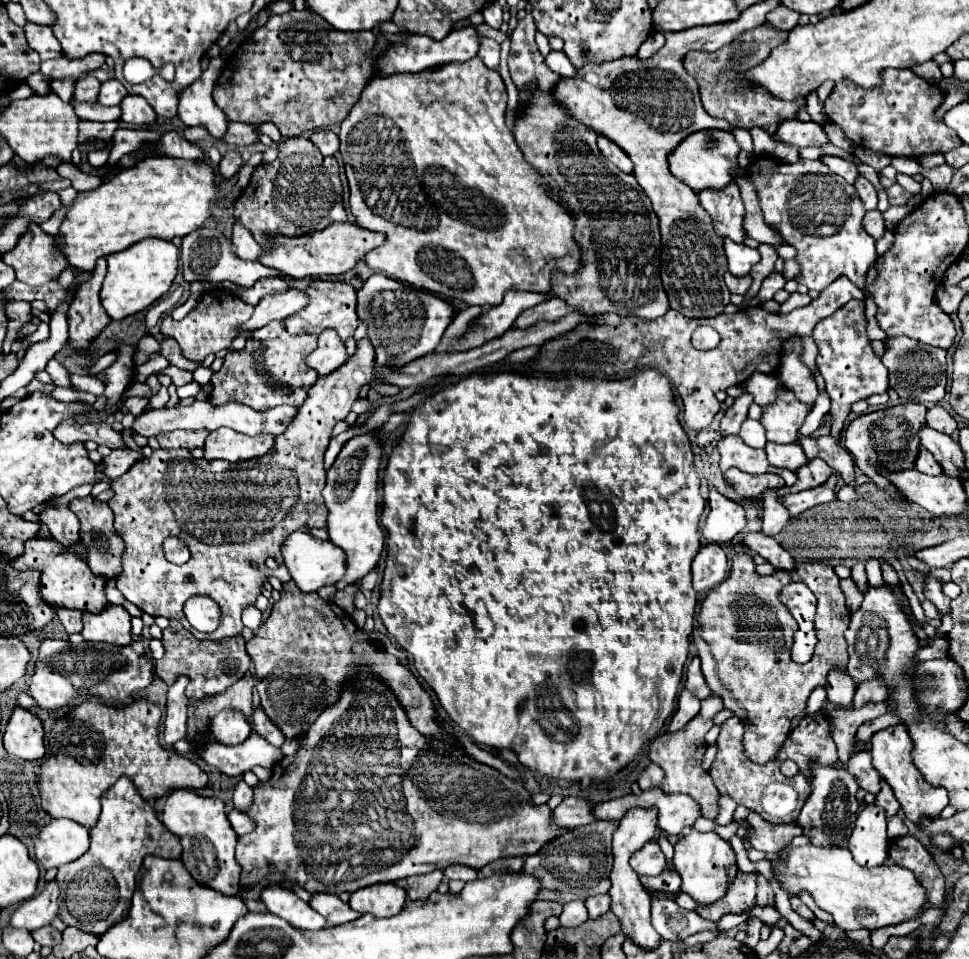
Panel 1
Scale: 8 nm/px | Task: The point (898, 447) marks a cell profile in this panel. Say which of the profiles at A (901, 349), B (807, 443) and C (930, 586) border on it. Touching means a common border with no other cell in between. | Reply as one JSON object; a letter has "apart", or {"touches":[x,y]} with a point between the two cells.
{"A":{"touches":[912,401]},"B":{"touches":[849,452]},"C":"apart"}

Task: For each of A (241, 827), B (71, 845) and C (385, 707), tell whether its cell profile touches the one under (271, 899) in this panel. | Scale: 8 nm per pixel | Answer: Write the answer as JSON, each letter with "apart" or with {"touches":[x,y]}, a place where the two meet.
{"A":"apart","B":"apart","C":{"touches":[284,887]}}

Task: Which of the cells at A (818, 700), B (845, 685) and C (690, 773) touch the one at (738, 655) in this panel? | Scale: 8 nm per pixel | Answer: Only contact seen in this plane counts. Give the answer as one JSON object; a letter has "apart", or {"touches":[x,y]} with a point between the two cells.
{"A":{"touches":[809,696]},"B":{"touches":[830,670]},"C":{"touches":[721,698]}}

